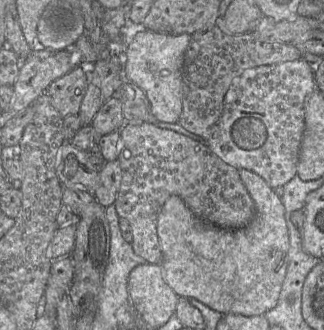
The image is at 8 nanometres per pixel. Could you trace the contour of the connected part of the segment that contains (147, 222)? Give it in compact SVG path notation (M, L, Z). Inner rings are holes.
M125 122L119 132L121 149L117 160L122 170L122 181L114 206L119 217L128 220L132 228L133 251L147 263L160 265L162 261L157 219L164 203L172 195L179 196L198 218L220 228L242 228L254 218L255 204L240 178L239 170L223 161L206 144L147 122Z

